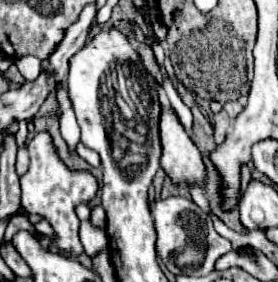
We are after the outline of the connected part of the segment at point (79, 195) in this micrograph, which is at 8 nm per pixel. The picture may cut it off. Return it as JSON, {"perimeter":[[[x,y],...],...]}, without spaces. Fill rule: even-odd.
{"perimeter":[[[38,132],[30,144],[30,170],[20,178],[22,186],[22,208],[30,214],[38,214],[44,220],[50,222],[54,230],[54,238],[48,238],[44,234],[34,232],[34,238],[44,248],[58,248],[64,252],[70,252],[74,256],[80,256],[84,252],[80,238],[78,238],[78,226],[80,220],[76,216],[78,204],[88,204],[96,192],[98,192],[98,180],[88,170],[74,170],[62,162],[62,158],[56,152],[56,146],[52,144],[52,136],[48,132]]]}

